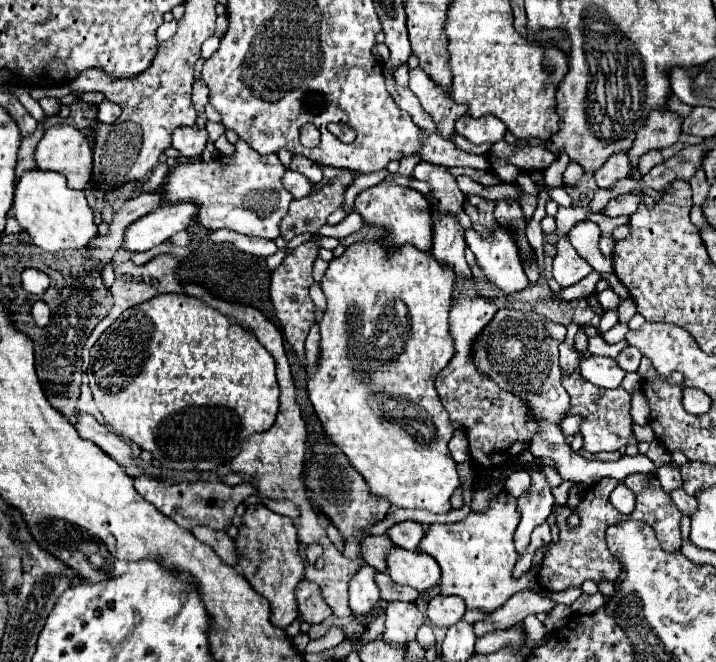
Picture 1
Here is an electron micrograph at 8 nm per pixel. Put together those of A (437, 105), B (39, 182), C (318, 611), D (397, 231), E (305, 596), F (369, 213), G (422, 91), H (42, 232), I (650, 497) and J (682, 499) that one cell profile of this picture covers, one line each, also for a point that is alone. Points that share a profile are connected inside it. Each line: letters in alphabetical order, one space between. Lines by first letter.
A G
B H
C E
D F
I
J

